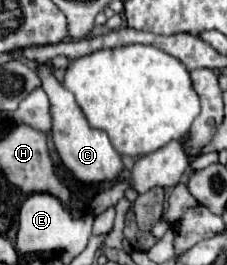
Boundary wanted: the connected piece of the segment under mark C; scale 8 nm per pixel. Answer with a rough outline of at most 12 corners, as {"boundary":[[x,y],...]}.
{"boundary":[[39,66],[53,144],[83,184],[115,182],[123,160],[73,94]]}

